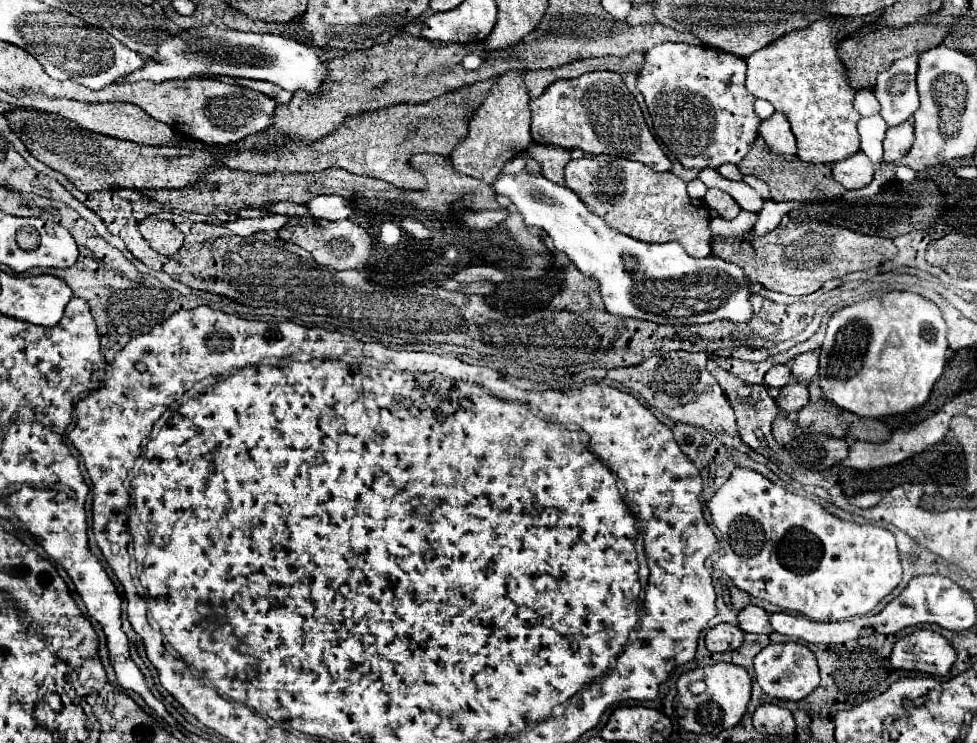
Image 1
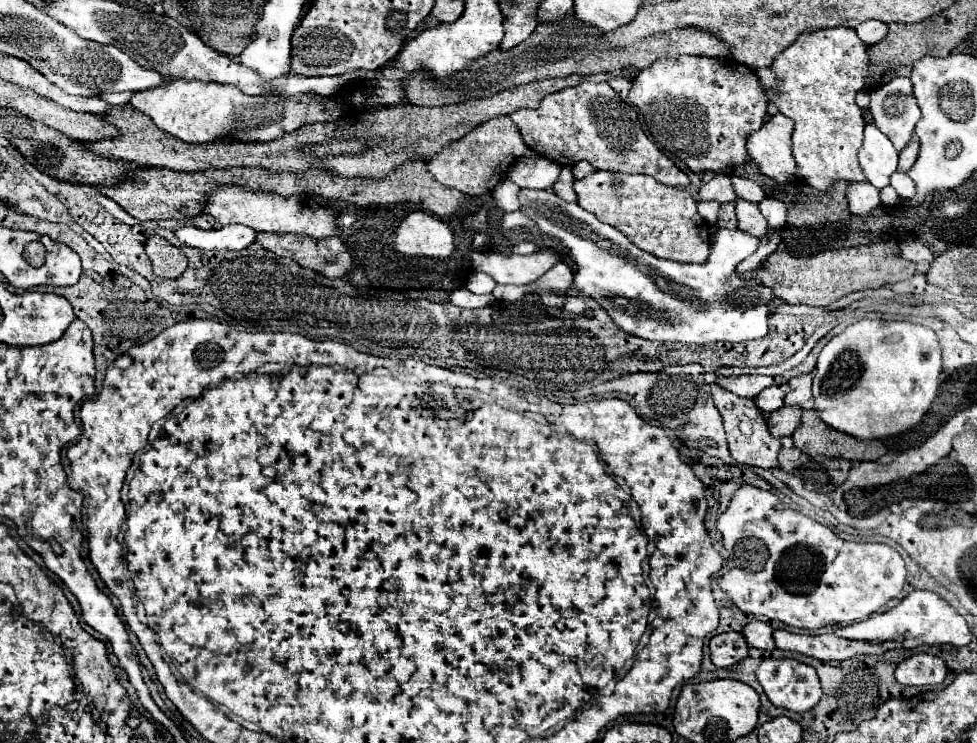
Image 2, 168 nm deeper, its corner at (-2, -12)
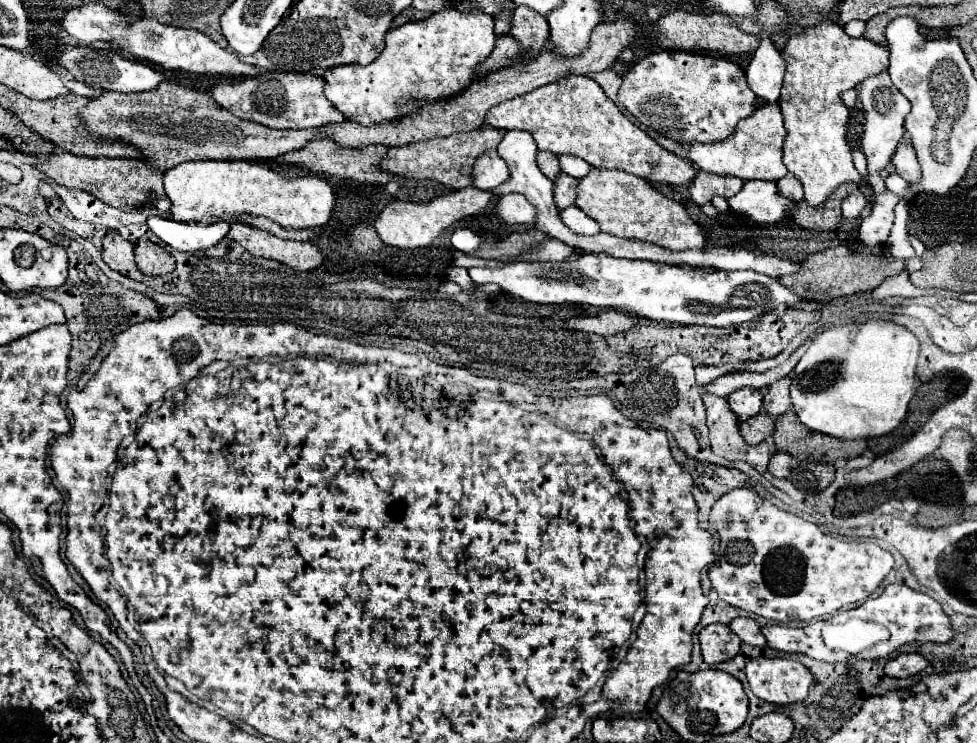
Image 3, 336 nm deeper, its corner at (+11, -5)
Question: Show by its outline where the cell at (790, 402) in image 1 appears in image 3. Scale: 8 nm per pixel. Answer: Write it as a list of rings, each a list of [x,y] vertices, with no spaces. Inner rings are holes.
[[[754,415],[752,419],[746,419],[740,423],[740,435],[748,445],[758,445],[764,439],[768,439],[774,431],[774,419],[770,415]]]

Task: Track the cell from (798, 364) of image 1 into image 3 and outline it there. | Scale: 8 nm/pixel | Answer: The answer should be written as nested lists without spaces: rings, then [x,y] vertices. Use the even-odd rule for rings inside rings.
[[[784,377],[784,379],[776,381],[774,385],[770,385],[768,389],[764,389],[762,407],[764,407],[766,415],[778,417],[778,415],[782,415],[782,413],[786,413],[786,411],[792,409],[788,387],[790,387],[790,379]]]

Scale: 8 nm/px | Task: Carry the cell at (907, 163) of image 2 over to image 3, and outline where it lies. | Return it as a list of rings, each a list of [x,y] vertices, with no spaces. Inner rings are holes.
[[[900,143],[892,155],[894,171],[904,177],[908,183],[920,183],[920,165],[910,143]]]

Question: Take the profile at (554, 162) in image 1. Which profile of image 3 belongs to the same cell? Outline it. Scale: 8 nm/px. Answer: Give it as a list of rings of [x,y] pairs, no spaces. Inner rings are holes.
[[[562,173],[554,183],[554,203],[562,211],[564,207],[572,207],[576,203],[576,187],[578,179]]]

